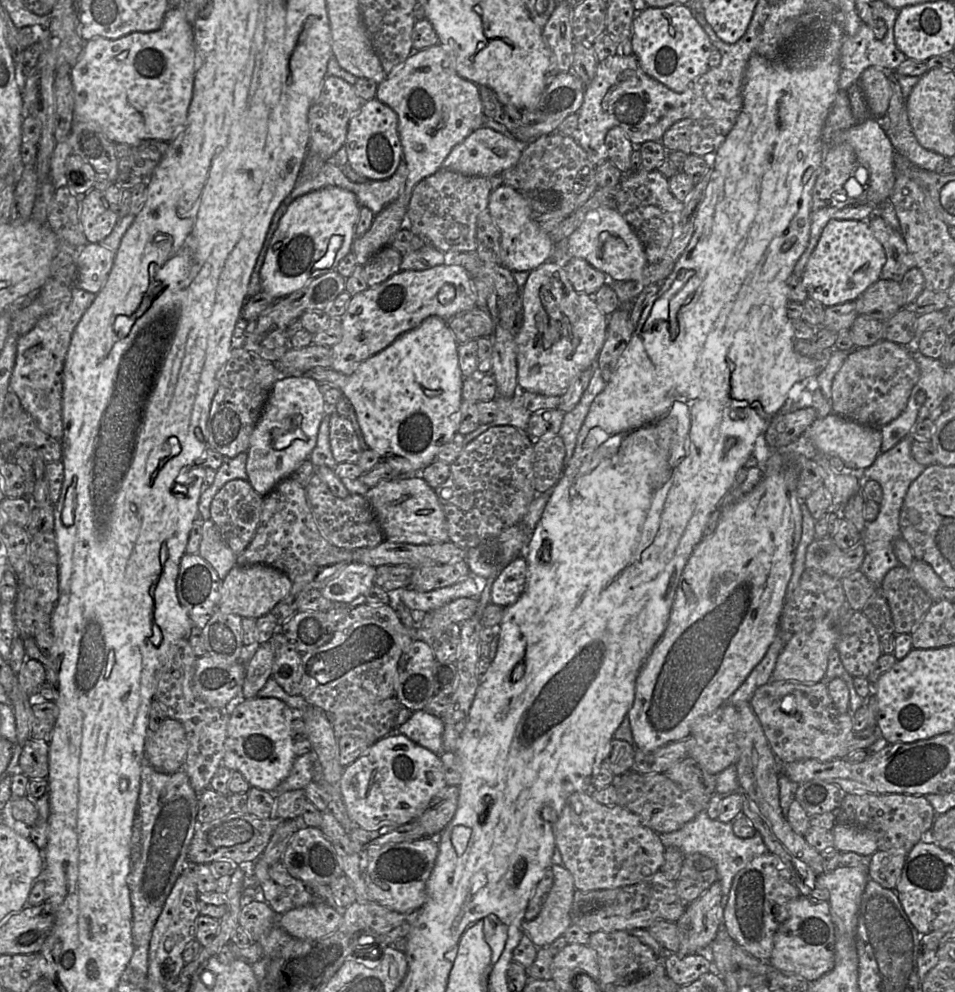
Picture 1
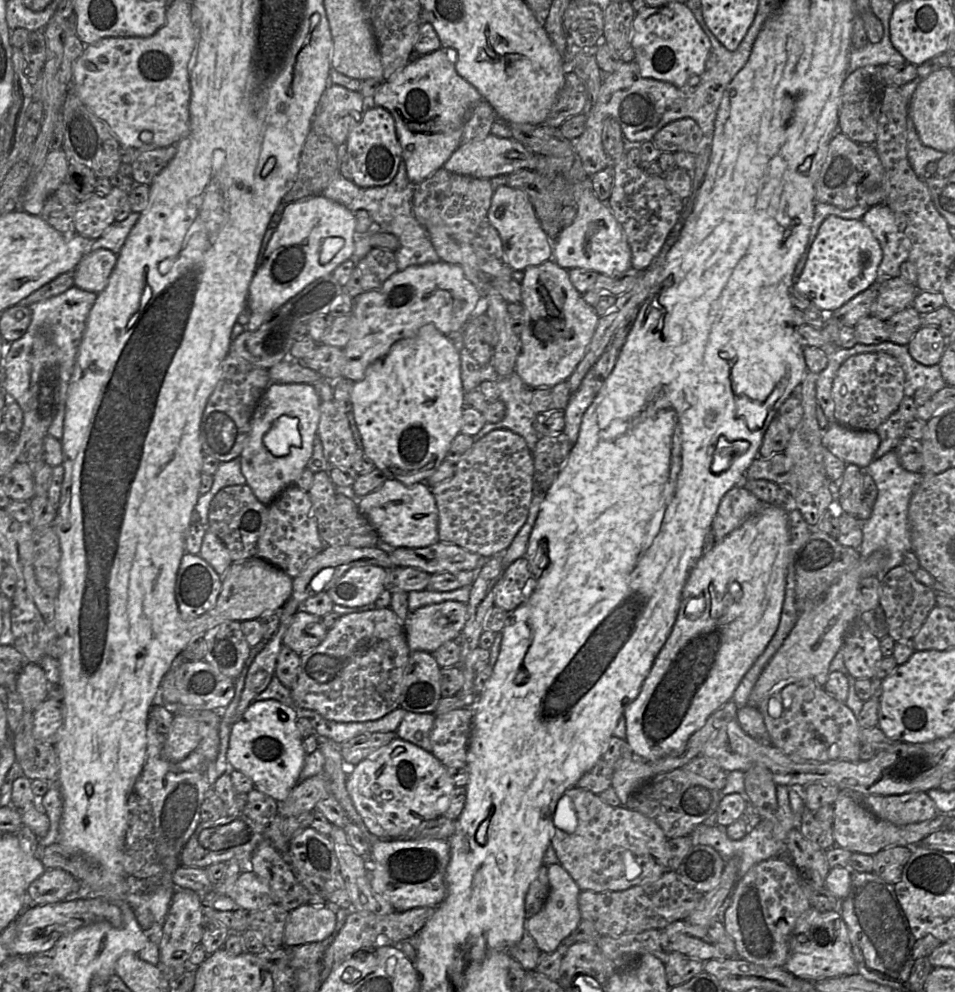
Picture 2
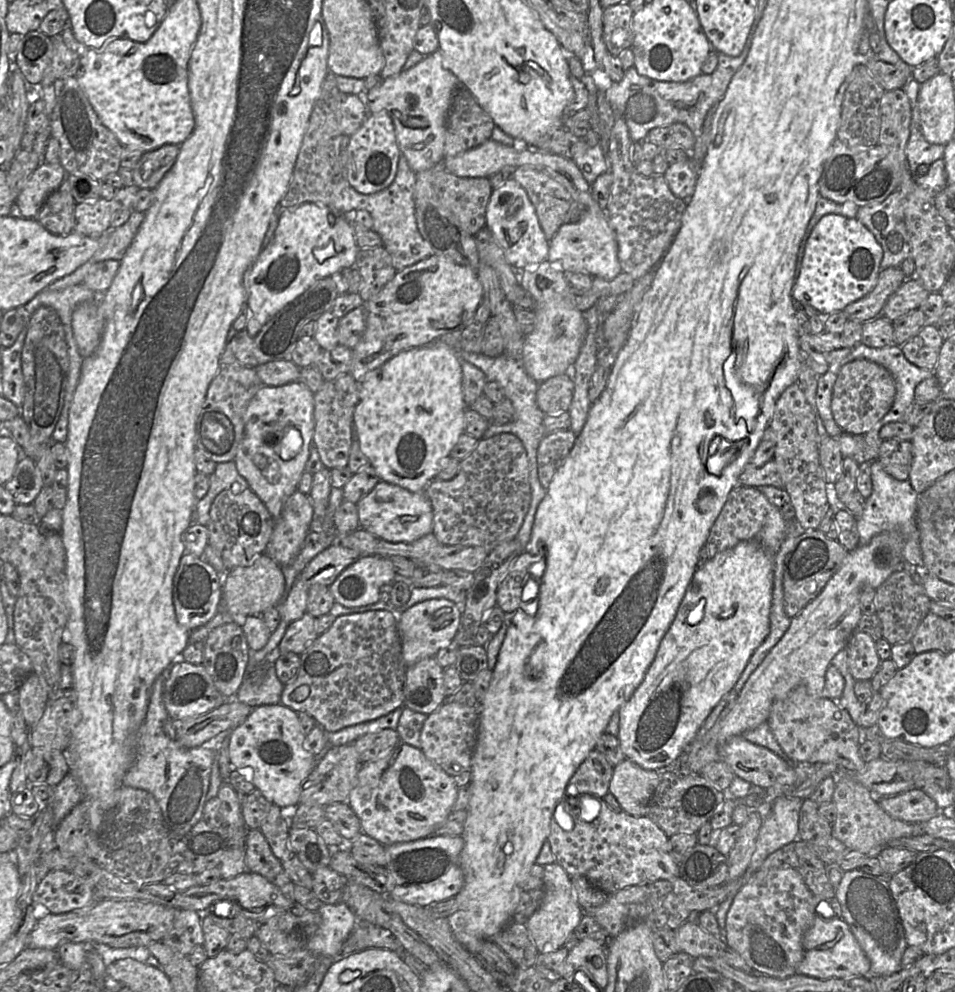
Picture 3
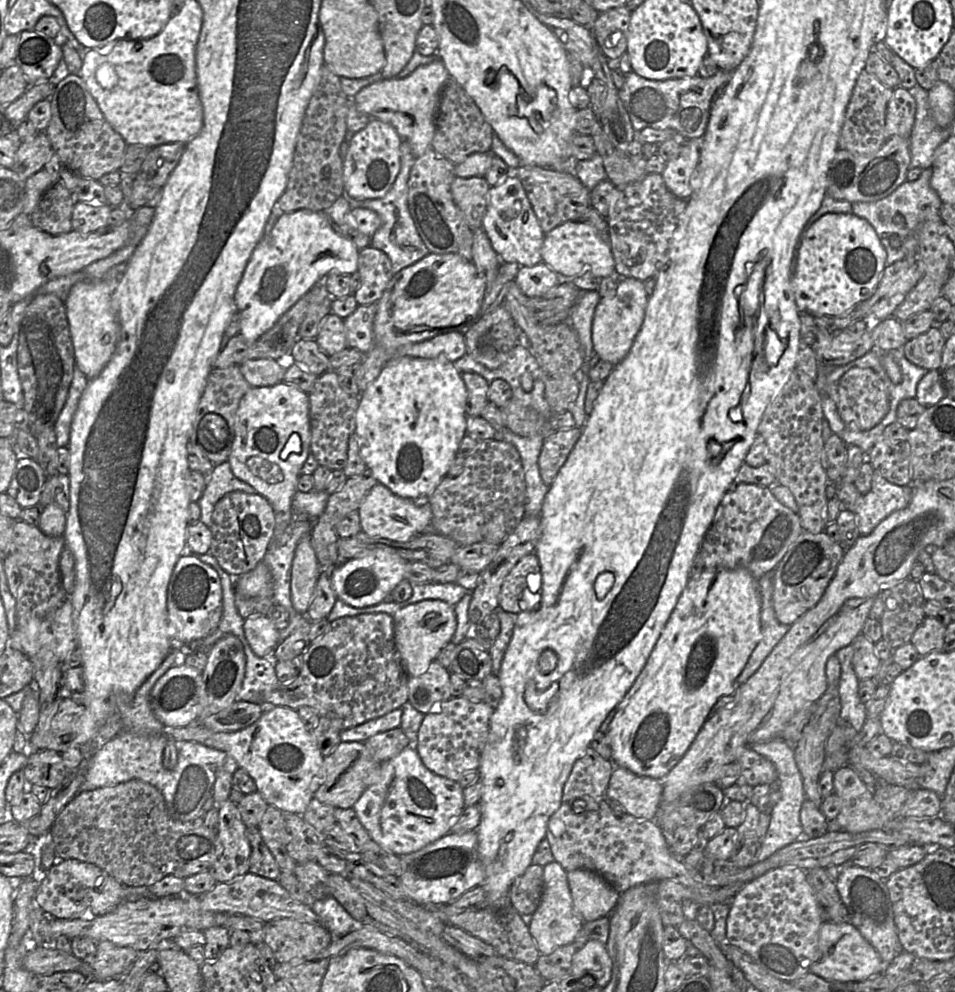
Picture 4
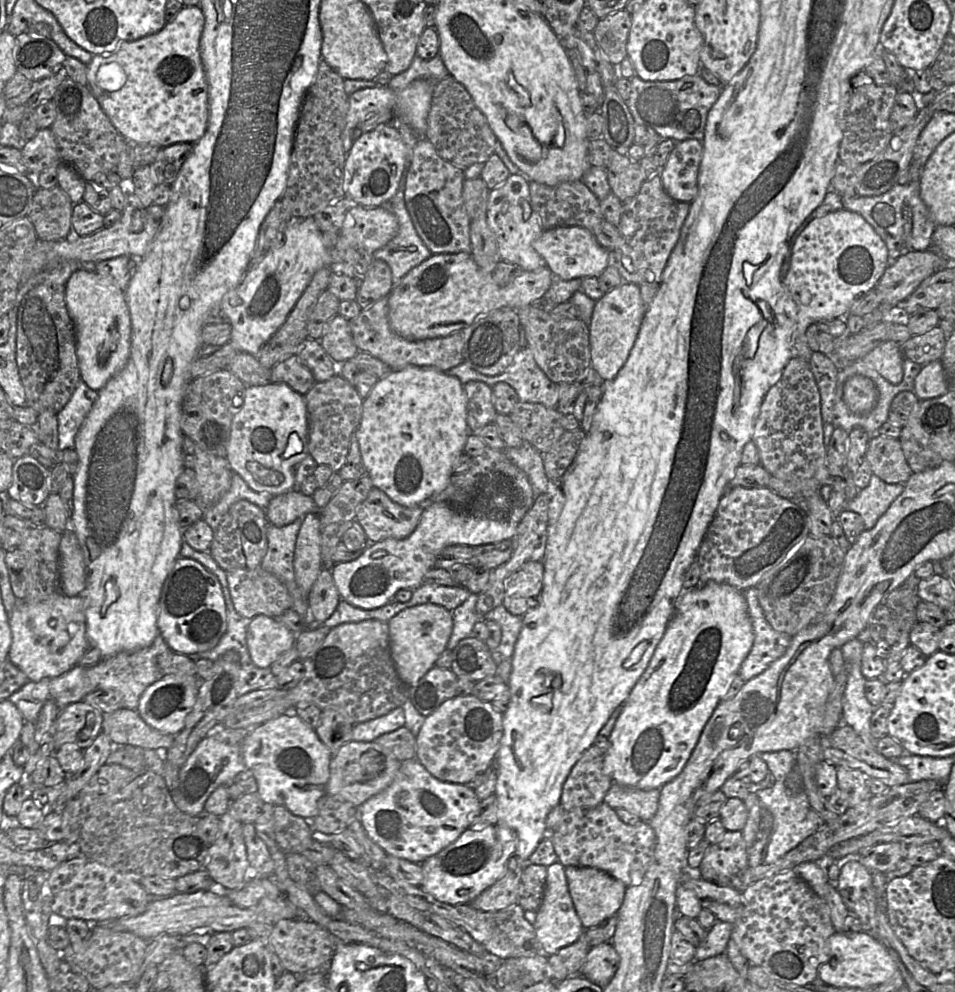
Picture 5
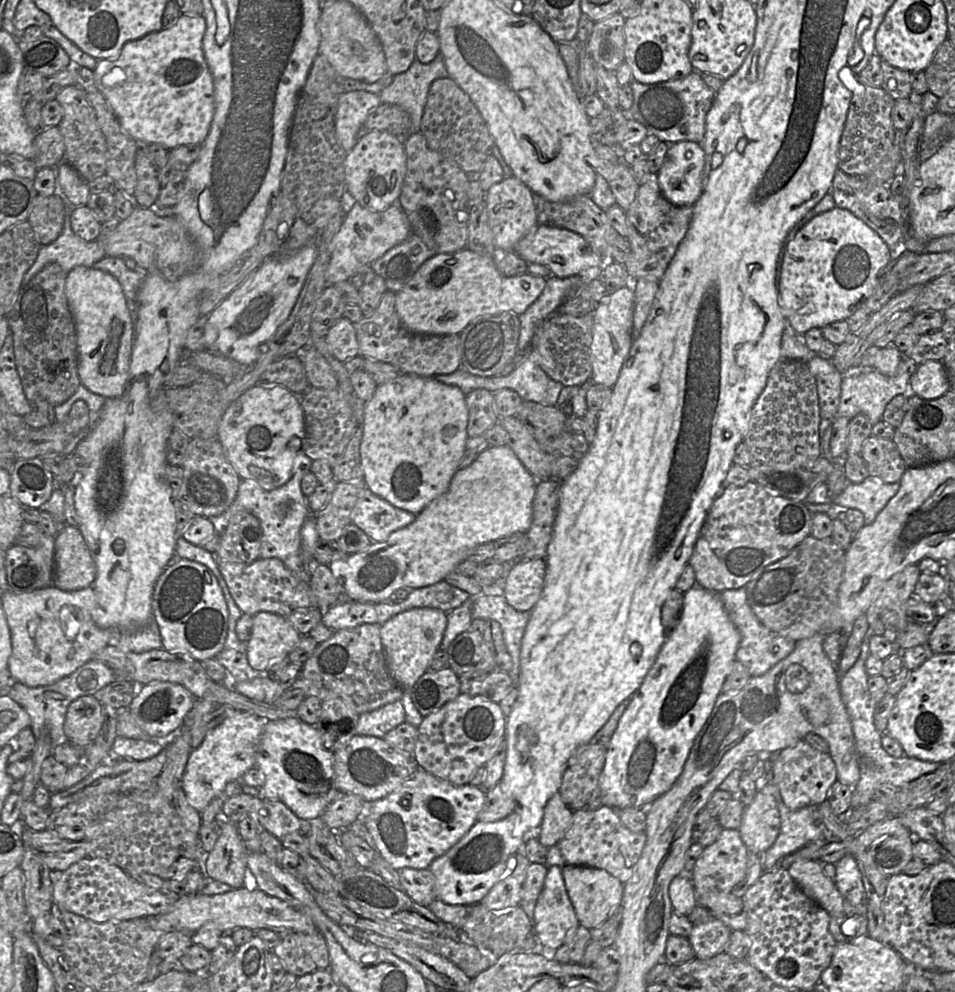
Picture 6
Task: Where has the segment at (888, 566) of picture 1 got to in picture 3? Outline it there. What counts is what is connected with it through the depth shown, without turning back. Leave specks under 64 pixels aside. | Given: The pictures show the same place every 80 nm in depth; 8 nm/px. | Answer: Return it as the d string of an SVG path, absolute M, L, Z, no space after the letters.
M877 460L871 462L871 479L873 490L865 499L862 515L857 519L859 545L868 544L871 539L884 531L897 531L905 539L903 548L904 562L923 565L920 547L920 532L917 526L916 511L919 493L911 486L910 481L900 481L889 475Z

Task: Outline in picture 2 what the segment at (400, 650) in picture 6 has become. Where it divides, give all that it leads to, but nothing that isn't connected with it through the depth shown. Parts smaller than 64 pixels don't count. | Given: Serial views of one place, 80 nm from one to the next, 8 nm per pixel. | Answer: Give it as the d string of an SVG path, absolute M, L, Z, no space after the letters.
M449 600L411 612L403 622L410 651L433 653L445 642L457 640L467 617L466 603Z

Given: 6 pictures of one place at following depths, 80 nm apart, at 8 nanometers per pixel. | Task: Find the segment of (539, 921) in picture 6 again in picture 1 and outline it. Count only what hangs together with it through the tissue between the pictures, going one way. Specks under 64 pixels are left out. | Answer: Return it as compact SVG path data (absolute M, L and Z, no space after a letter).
M552 865L553 885L538 916L522 922L522 930L527 933L537 948L546 948L563 936L572 924L570 909L573 902L574 880L564 865Z

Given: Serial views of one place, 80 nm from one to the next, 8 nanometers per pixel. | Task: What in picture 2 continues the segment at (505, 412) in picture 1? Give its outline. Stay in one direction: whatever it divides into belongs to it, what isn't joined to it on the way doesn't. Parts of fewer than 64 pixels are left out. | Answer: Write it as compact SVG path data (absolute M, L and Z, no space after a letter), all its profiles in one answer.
M490 363L481 368L481 381L483 380L489 380L496 383L499 392L499 400L504 402L506 406L506 414L498 423L487 422L482 429L472 437L473 440L477 441L496 429L508 429L523 437L529 450L533 452L540 438L540 435L536 432L534 427L537 414L531 408L532 390L536 388L527 387L516 372L506 377L500 376Z

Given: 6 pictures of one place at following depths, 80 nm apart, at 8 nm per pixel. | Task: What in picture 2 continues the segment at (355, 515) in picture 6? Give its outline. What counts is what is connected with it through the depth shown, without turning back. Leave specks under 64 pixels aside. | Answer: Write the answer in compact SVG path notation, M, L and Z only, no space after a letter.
M387 479L377 490L359 498L357 506L376 530L380 541L391 547L422 548L439 541L438 509L426 482L407 486Z

